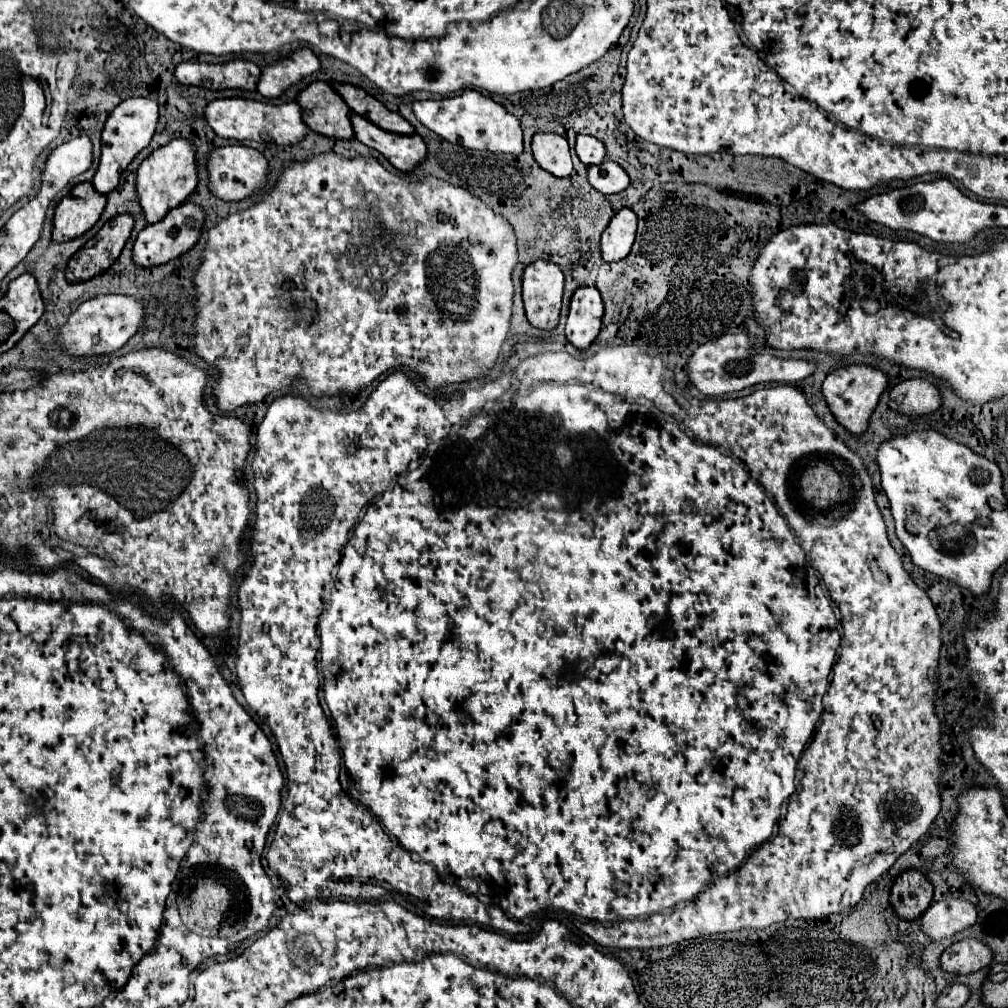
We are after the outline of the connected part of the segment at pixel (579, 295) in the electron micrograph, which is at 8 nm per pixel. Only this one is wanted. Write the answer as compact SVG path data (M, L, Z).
M578 287L570 299L566 339L578 349L588 349L600 331L602 315L600 291L596 287Z

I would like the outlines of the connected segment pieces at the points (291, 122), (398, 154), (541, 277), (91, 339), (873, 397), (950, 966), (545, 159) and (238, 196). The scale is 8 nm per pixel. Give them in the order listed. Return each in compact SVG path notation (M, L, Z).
M216 99L206 107L206 119L216 135L236 141L260 141L260 143L276 143L276 145L296 145L300 143L308 127L302 119L302 111L298 103L258 103L246 99Z
M352 113L352 127L356 131L356 139L382 153L396 169L410 173L414 171L426 157L428 147L420 135L392 135L368 119Z
M538 259L524 269L522 297L526 317L534 327L552 329L558 325L562 289L564 275L558 265Z
M98 295L94 299L84 301L60 329L58 343L66 347L68 353L82 355L106 355L118 351L128 343L130 337L136 335L142 321L146 319L146 305L138 297L130 295Z
M852 363L852 365L842 365L834 371L830 371L828 377L824 379L822 393L830 405L830 411L834 413L836 421L840 425L844 425L850 433L860 435L866 431L868 417L872 415L872 411L886 387L888 387L888 375L882 369L862 365L862 363Z
M974 937L952 943L940 959L944 971L948 973L972 973L984 969L992 963L992 949Z
M536 133L532 137L534 159L554 177L570 177L572 157L568 141L556 133Z
M228 145L214 149L210 153L208 173L210 173L210 191L216 197L220 197L222 201L242 201L266 187L270 167L268 167L268 159L260 151L244 145Z

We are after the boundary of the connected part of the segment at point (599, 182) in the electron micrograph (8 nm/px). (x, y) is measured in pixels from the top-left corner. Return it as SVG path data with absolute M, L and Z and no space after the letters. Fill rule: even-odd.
M604 159L604 163L600 165L588 167L588 181L596 191L604 195L620 193L630 185L628 173L618 163L608 161L608 159Z

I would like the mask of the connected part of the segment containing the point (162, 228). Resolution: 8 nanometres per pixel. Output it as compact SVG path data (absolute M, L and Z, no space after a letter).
M182 203L180 207L172 209L162 221L158 223L152 223L152 225L146 225L136 243L134 243L134 261L140 265L140 267L154 267L154 265L162 265L162 263L168 263L184 253L188 253L200 239L200 233L202 233L202 227L204 227L204 219L206 219L206 213L200 205L196 203Z

